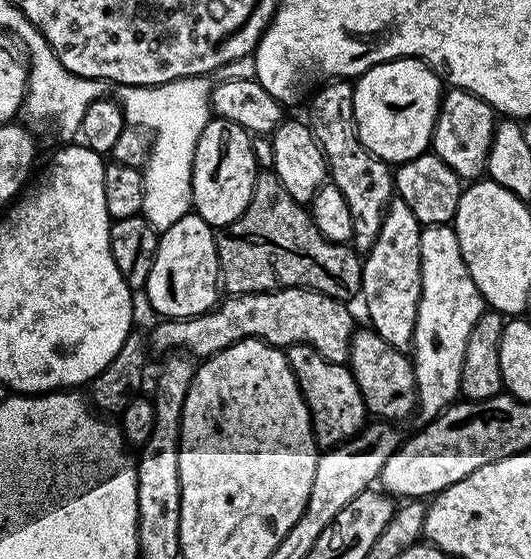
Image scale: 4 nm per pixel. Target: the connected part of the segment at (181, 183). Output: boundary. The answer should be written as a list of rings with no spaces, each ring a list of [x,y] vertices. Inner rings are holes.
[[[187,76],[150,88],[124,86],[119,89],[118,103],[129,125],[150,134],[148,163],[144,165],[144,206],[142,215],[157,233],[165,232],[178,218],[189,215],[192,206],[192,163],[198,138],[206,123],[204,108],[209,107],[213,81],[208,76]]]

